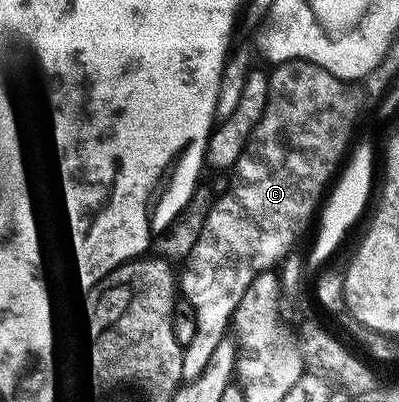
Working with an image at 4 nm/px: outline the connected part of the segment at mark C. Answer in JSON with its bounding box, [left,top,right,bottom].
[180,60,358,382]

